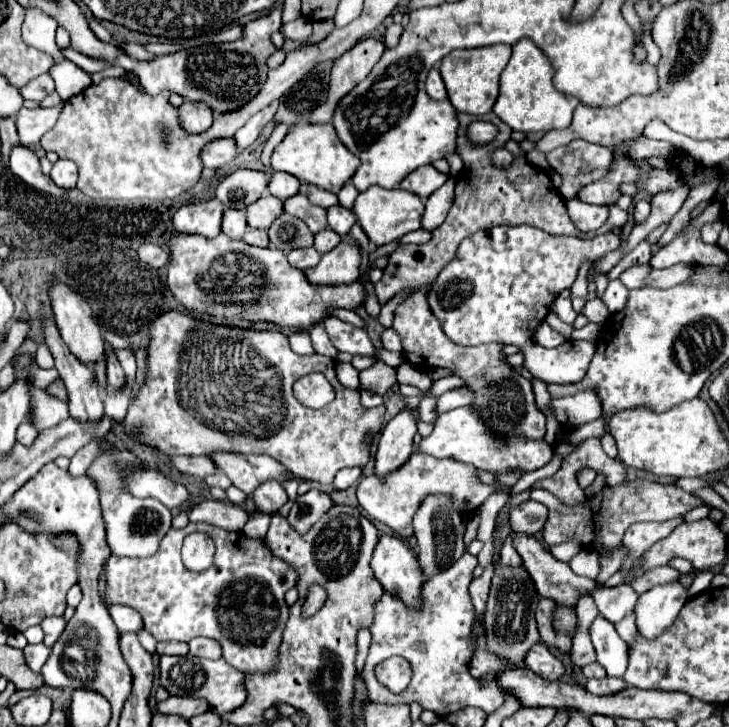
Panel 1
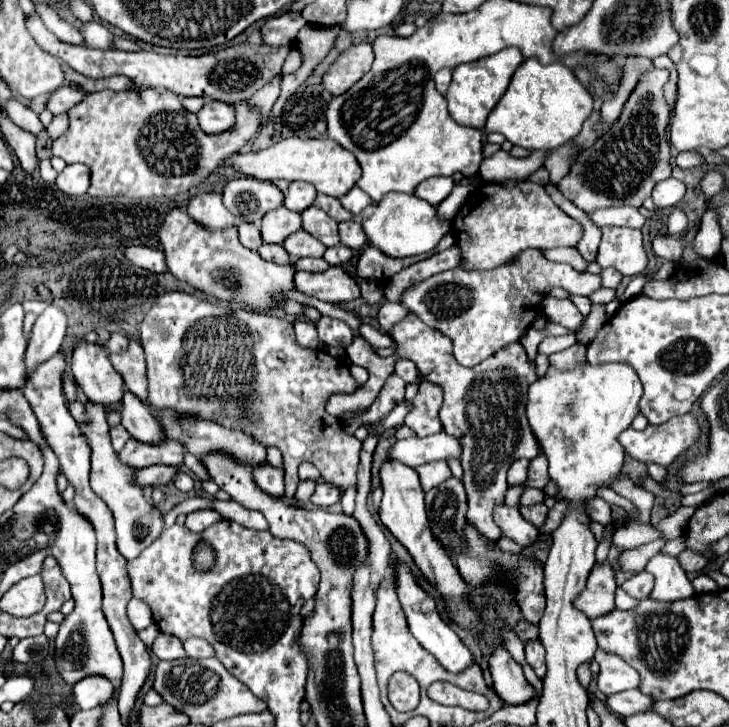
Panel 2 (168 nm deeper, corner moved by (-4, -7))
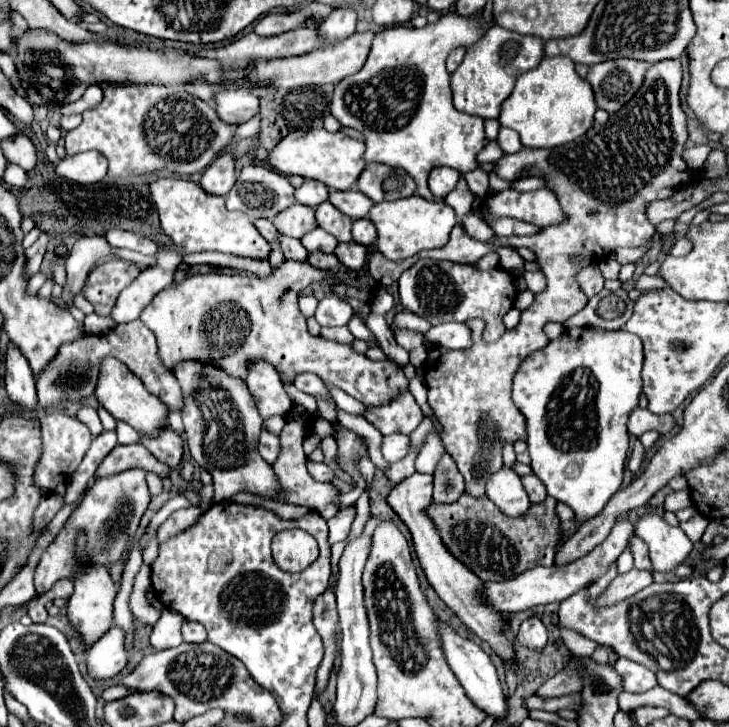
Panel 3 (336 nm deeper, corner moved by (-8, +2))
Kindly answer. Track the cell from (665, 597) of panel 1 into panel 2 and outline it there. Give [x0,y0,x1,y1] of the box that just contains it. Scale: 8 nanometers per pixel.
[645,554,695,600]

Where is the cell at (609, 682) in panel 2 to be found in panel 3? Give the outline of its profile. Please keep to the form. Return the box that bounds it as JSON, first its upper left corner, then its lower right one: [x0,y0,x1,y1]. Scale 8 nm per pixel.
[613,659,657,693]

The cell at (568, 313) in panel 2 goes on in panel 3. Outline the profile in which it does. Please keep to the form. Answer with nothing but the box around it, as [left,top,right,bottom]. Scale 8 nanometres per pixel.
[523,273,545,293]

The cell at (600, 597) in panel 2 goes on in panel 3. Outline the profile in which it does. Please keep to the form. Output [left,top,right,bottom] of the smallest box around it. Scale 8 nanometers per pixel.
[485,517,633,611]

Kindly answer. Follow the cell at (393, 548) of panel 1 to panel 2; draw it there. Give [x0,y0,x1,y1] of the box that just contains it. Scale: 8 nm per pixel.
[395,560,475,672]

